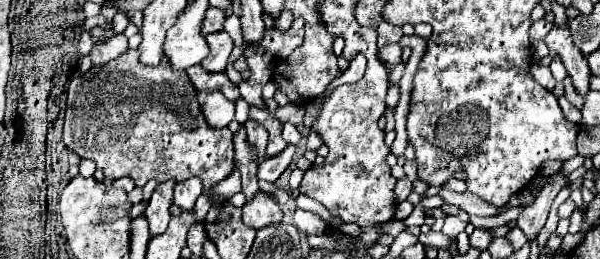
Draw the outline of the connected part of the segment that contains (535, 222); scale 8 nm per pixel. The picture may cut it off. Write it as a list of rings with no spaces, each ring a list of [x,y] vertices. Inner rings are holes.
[[[576,155],[576,157],[568,159],[568,161],[564,161],[562,169],[560,169],[558,173],[554,173],[554,175],[548,177],[548,183],[546,183],[546,185],[540,189],[540,193],[536,195],[536,201],[534,201],[530,207],[526,207],[524,213],[518,217],[518,227],[520,227],[520,229],[524,231],[524,235],[528,237],[528,243],[532,243],[532,241],[538,237],[540,229],[542,229],[544,223],[546,223],[546,217],[548,217],[548,211],[550,211],[550,205],[552,205],[554,197],[558,195],[558,191],[560,191],[562,187],[568,185],[570,173],[572,173],[574,169],[578,169],[582,163],[584,163],[584,157],[582,157],[582,155]]]

